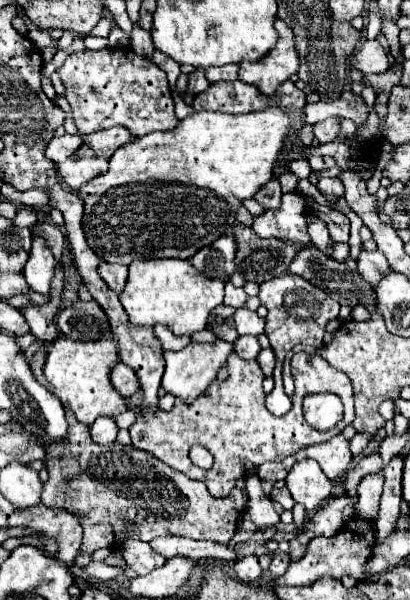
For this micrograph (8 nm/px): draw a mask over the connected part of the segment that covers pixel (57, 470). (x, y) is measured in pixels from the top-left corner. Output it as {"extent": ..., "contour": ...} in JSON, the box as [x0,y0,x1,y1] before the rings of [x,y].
{"extent":[41,403,247,555],"contour":[[[63,403],[65,415],[67,415],[67,443],[55,443],[55,447],[47,447],[47,459],[49,465],[49,481],[43,487],[41,503],[63,507],[71,511],[81,527],[83,527],[83,543],[81,551],[87,555],[93,555],[97,549],[113,547],[121,543],[121,537],[127,533],[127,525],[131,523],[135,533],[141,541],[151,543],[155,537],[161,535],[179,535],[189,539],[211,539],[217,543],[229,543],[237,531],[237,521],[241,507],[245,511],[247,507],[247,493],[241,489],[233,489],[223,499],[213,499],[207,491],[207,487],[201,481],[193,481],[187,475],[175,471],[173,467],[167,467],[163,461],[155,459],[151,453],[141,451],[137,447],[125,447],[119,441],[111,445],[97,445],[93,443],[89,435],[89,427],[81,425],[69,411],[67,403]]]}

